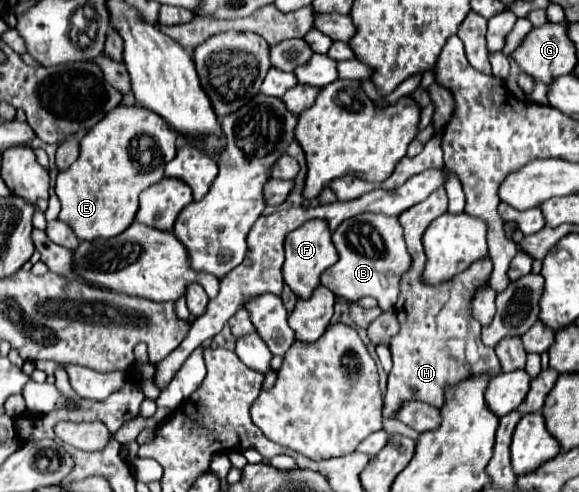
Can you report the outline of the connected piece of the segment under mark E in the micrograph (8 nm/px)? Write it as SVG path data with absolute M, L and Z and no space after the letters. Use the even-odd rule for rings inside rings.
M117 106L99 120L81 140L81 156L57 176L55 192L61 202L59 220L65 222L79 240L113 238L127 230L139 210L137 196L163 178L165 164L173 160L177 136L161 116L147 108ZM145 136L145 142L139 142ZM139 154L139 162L135 160Z

